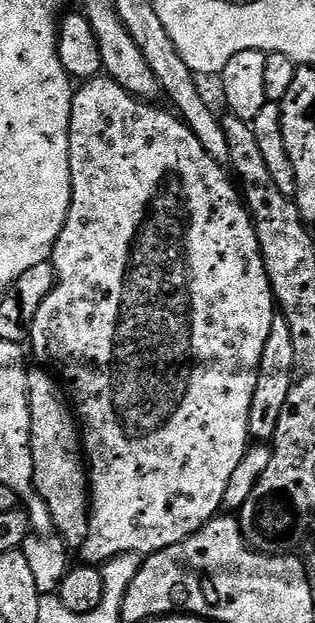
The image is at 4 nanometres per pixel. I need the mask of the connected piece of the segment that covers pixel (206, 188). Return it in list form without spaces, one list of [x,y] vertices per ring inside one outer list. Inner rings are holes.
[[[87,79],[75,90],[68,141],[72,185],[70,208],[52,256],[56,282],[52,293],[44,297],[44,305],[40,305],[36,313],[36,321],[32,321],[28,340],[33,358],[35,355],[39,364],[53,368],[64,384],[80,424],[90,477],[90,528],[80,548],[80,559],[91,565],[105,565],[124,553],[136,553],[143,557],[154,555],[194,535],[223,510],[228,481],[232,481],[236,465],[240,465],[246,448],[252,443],[249,425],[252,393],[256,393],[260,357],[276,314],[274,291],[264,269],[254,220],[246,210],[235,180],[228,174],[227,168],[217,163],[206,152],[204,145],[196,141],[194,134],[173,110],[154,106],[158,105],[125,91],[115,79]]]

